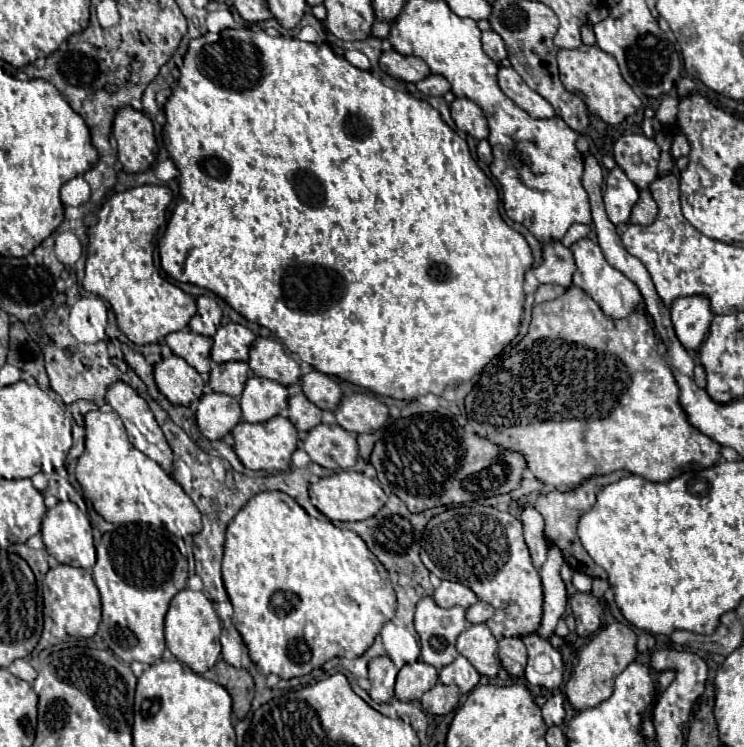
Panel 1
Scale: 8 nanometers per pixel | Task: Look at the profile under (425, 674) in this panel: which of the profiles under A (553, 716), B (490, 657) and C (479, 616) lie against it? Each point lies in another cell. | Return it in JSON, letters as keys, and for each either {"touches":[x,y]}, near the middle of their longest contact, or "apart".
{"A":"apart","B":"apart","C":"apart"}

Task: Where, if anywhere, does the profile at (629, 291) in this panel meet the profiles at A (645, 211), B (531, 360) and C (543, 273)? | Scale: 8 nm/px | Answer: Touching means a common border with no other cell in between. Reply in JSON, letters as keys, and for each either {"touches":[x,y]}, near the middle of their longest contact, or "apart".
{"A":"apart","B":{"touches":[601,307]},"C":{"touches":[574,263]}}

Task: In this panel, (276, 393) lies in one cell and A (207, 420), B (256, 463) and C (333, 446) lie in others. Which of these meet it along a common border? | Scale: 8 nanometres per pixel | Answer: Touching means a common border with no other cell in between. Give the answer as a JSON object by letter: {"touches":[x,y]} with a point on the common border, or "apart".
{"A":{"touches":[240,408]},"B":{"touches":[263,421]},"C":"apart"}

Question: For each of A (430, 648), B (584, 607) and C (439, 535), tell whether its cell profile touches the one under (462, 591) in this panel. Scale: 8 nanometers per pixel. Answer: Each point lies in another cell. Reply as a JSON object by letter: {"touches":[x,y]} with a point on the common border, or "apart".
{"A":{"touches":[446,608]},"B":"apart","C":{"touches":[463,584]}}

